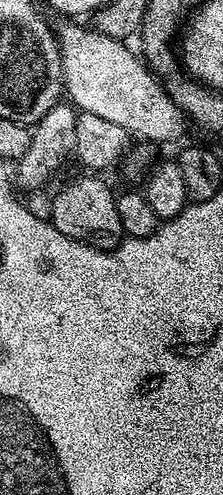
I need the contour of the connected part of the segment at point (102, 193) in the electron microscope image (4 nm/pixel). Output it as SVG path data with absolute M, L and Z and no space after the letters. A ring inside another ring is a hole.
M84 176L68 182L60 191L51 195L52 215L50 221L62 236L70 240L78 240L99 250L113 250L126 235L122 228L122 220L118 220L118 204L116 194L100 176Z

